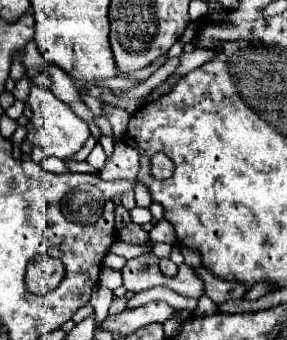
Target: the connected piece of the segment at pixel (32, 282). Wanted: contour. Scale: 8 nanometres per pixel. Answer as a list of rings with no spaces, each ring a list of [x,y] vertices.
[[[40,254],[28,266],[26,286],[32,294],[48,294],[62,282],[62,278],[64,278],[62,262],[58,258]]]

